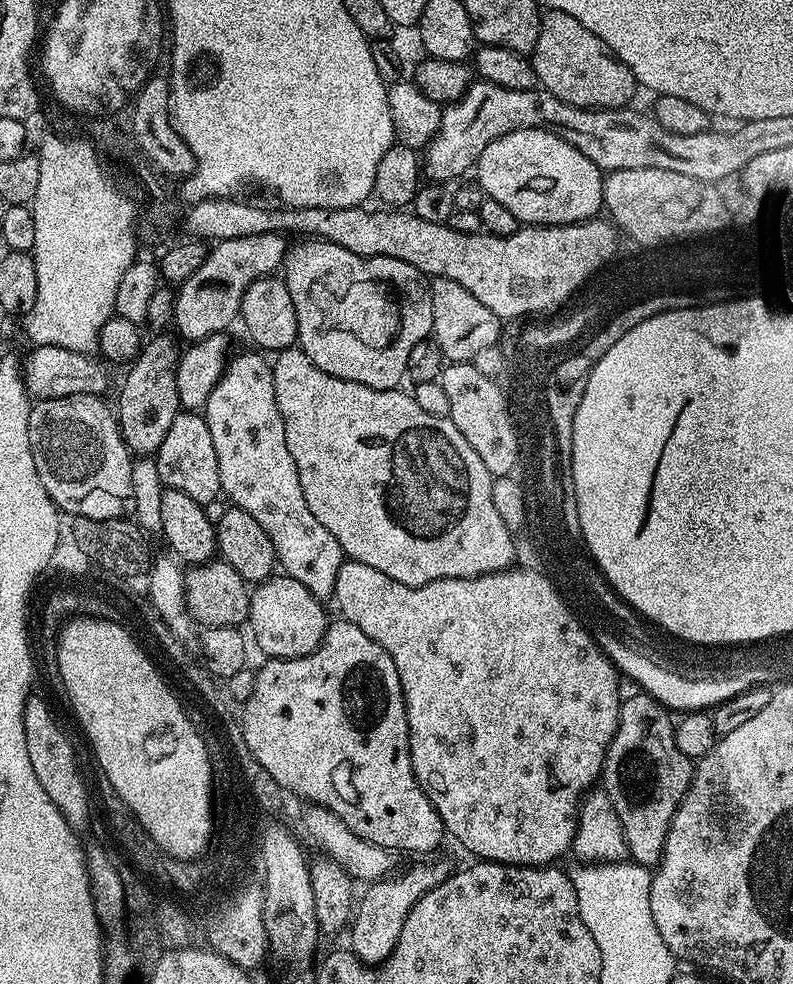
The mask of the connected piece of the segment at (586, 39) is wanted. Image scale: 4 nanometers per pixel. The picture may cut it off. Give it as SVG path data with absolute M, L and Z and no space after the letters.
M547 9L541 15L538 42L534 42L534 50L530 54L537 85L543 91L554 94L562 102L579 108L626 108L633 103L632 95L638 92L638 85L631 68L624 65L610 50L598 34L590 34L578 18L570 18L570 14L562 14L562 10Z

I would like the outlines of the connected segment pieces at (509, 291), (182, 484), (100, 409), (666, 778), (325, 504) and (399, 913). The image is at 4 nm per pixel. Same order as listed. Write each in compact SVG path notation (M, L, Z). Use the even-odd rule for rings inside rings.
M213 196L195 201L183 217L185 226L208 242L246 238L250 234L298 232L299 237L329 240L359 256L398 258L398 262L414 266L414 270L424 273L425 277L445 276L450 282L458 282L458 286L470 290L482 306L494 310L504 322L545 313L547 306L560 306L560 296L564 296L568 288L575 288L585 273L603 259L612 244L608 228L586 222L521 226L509 236L490 236L483 230L463 233L452 229L448 223L426 222L411 210L371 212L368 206L259 208L236 199L240 198Z
M182 410L170 422L162 446L154 453L154 461L164 488L182 490L190 494L194 502L209 504L221 495L218 478L218 456L214 454L214 442L210 439L210 426L206 426L203 415L192 410Z
M74 393L72 396L60 398L37 399L32 406L30 414L30 422L28 423L28 431L30 432L30 442L32 443L32 453L34 454L34 466L40 469L40 477L42 478L42 486L46 486L46 494L50 494L52 501L56 503L56 507L61 513L67 514L69 517L75 518L85 516L86 518L98 518L105 520L106 518L124 518L129 515L130 509L133 507L132 490L131 490L131 474L134 463L133 453L129 452L124 444L124 439L120 436L120 425L118 417L111 407L107 408L103 404L104 401L99 395L89 395L88 393Z
M635 694L623 701L620 706L620 717L614 738L604 755L604 768L600 772L600 780L604 793L614 802L614 814L618 814L618 822L622 822L622 830L626 838L628 856L635 863L655 866L660 863L660 855L664 853L664 843L672 825L674 814L682 802L682 798L692 785L693 761L689 760L676 745L676 730L669 709L656 703L651 696Z
M299 346L285 348L275 353L271 361L274 378L274 398L278 402L278 414L282 414L282 426L286 430L286 446L290 446L290 458L298 466L298 478L302 482L302 494L306 498L306 506L310 506L310 514L338 538L338 546L342 546L345 557L357 560L366 566L374 566L374 570L382 570L386 578L394 578L394 582L402 582L402 586L417 588L426 586L442 578L467 578L472 572L488 571L488 568L500 567L507 563L511 556L511 545L508 542L506 522L498 518L498 510L494 510L494 494L492 481L494 477L486 470L482 458L472 449L470 442L462 438L458 426L447 416L426 414L414 402L407 392L396 388L367 388L358 382L350 382L342 378L334 378L334 374L326 374L310 362L310 358Z
M432 860L429 864L412 864L405 872L393 871L382 880L373 880L367 885L364 897L359 897L350 920L352 928L352 951L363 964L379 966L394 950L398 942L398 934L402 934L402 926L410 914L410 910L434 886L438 886L450 874L450 867L444 860Z

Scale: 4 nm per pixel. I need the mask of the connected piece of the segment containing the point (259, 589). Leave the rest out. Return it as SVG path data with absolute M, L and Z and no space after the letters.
M273 574L251 589L246 624L252 627L252 636L265 657L293 660L310 654L322 642L330 623L324 607L317 596L302 586L302 582L294 582L294 578L283 574Z

